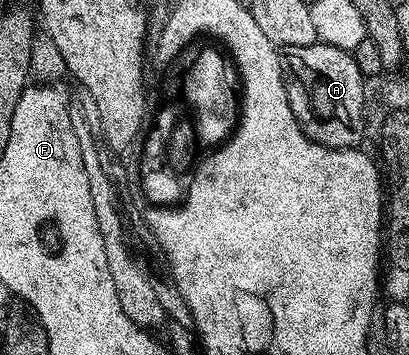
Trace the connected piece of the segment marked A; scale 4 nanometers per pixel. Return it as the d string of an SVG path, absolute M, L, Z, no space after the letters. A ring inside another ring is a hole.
M317 43L310 45L310 51L298 51L296 57L292 63L286 61L284 85L288 88L290 111L294 111L302 131L312 141L331 149L357 148L364 137L366 78L358 71L351 52Z

